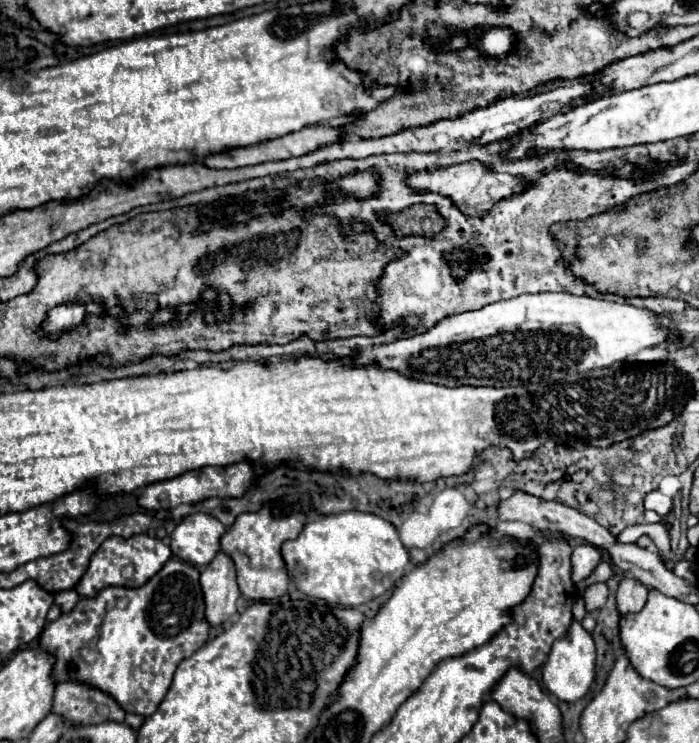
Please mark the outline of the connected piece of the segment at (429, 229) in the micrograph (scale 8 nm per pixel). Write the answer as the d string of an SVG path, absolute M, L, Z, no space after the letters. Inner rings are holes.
M412 205L400 213L388 217L398 237L404 235L436 235L444 227L444 219L432 205Z

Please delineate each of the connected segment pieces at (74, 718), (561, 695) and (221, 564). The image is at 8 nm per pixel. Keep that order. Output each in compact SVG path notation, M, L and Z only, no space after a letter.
M62 681L56 685L52 711L74 725L104 723L108 719L124 721L124 709L108 693L78 681Z
M572 623L568 635L564 639L558 639L552 645L552 651L548 655L548 661L542 667L542 683L560 701L578 701L586 695L594 681L594 665L596 665L596 645L592 641L592 635L582 629L580 623Z
M222 551L212 559L212 563L200 575L200 587L204 593L206 621L210 627L220 627L236 615L236 601L240 599L240 589L236 583L234 563Z

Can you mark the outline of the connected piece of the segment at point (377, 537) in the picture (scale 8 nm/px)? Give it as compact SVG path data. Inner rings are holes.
M360 511L331 515L313 512L311 516L298 539L282 545L290 581L302 593L342 607L358 607L384 595L406 573L410 563L408 549L400 543L392 523Z

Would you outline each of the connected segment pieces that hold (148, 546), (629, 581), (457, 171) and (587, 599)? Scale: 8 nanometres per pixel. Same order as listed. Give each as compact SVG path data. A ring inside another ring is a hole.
M134 535L132 539L120 539L120 537L110 537L106 539L100 549L96 551L96 555L90 559L90 567L84 575L84 579L80 579L80 583L76 585L76 593L80 593L82 597L96 597L102 589L106 587L122 587L122 585L130 585L130 587L142 587L150 577L154 577L160 567L166 563L166 559L172 557L170 547L166 547L160 539L152 537L152 535ZM126 565L134 565L136 573L132 581L124 581L122 577L122 569Z
M624 577L620 581L618 593L616 593L616 609L620 615L628 615L628 613L636 613L644 607L646 603L646 587L632 577Z
M466 161L450 167L434 167L430 171L416 171L406 177L406 185L414 193L440 193L452 199L452 203L468 217L484 217L498 201L522 193L530 183L522 177L492 171L480 161Z
M592 583L582 591L582 599L586 605L586 611L596 611L600 607L604 607L608 597L608 587L606 583Z

